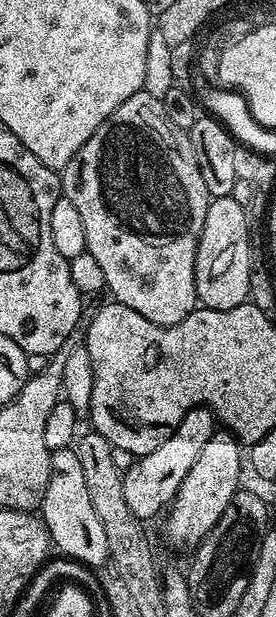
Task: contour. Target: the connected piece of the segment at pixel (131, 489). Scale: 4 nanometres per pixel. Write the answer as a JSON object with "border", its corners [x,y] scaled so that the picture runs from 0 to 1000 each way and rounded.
{"border":[[[696,658],[656,681],[656,687],[583,720],[583,726],[554,726],[554,733],[493,741],[464,762],[442,763],[453,812],[504,841],[536,843],[594,831],[641,804],[641,791],[670,771],[685,771],[685,759],[714,752],[714,739],[728,739],[728,726],[757,720],[757,707],[786,695],[786,679],[746,658]]]}

